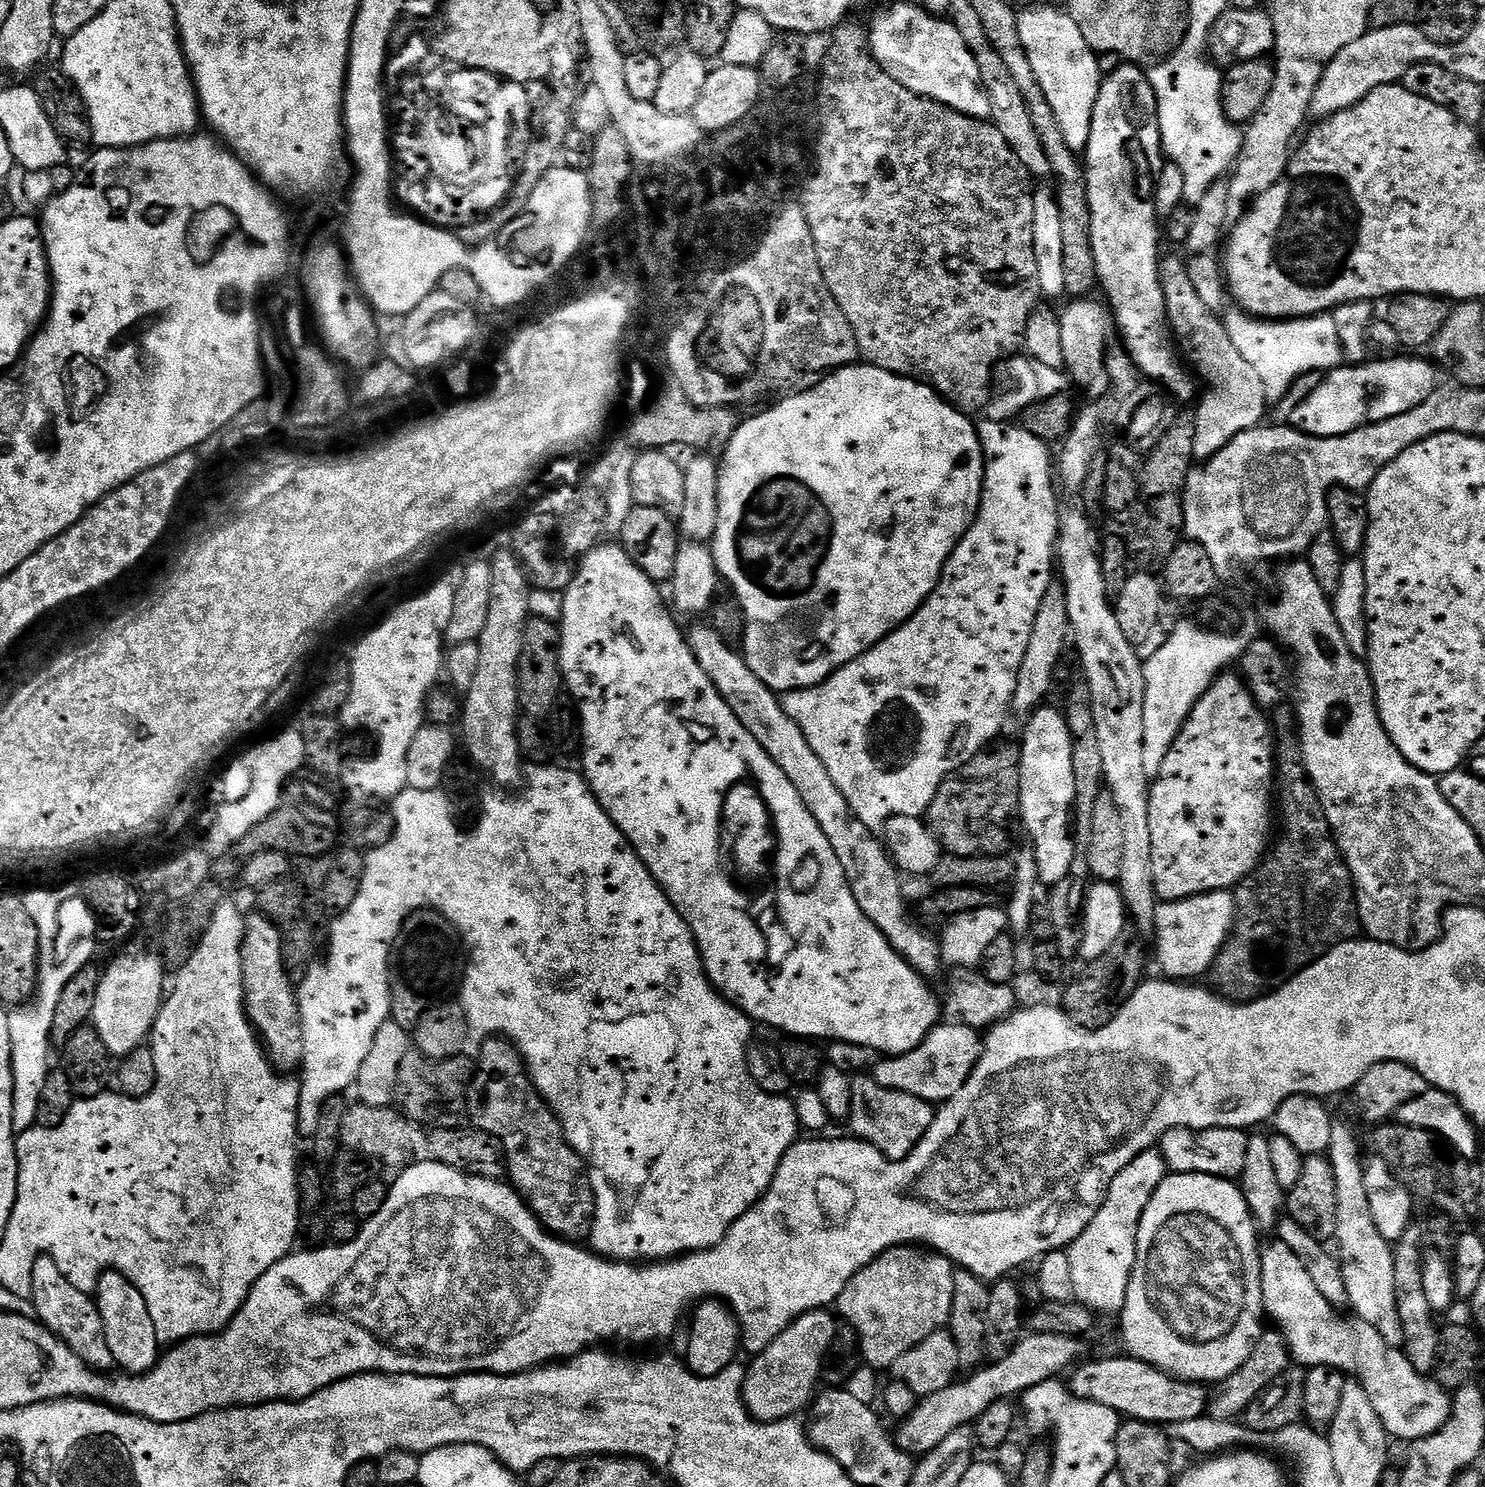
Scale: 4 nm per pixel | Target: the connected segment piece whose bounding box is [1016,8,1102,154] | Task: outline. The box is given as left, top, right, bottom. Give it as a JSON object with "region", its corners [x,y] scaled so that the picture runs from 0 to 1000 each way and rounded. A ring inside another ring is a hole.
{"region":[[[692,5],[685,10],[684,14],[686,26],[688,26],[688,31],[694,39],[694,44],[696,44],[696,52],[699,52],[699,58],[702,58],[702,63],[704,63],[704,69],[710,74],[719,98],[721,98],[722,102],[729,103],[734,95],[737,69],[739,69],[739,61],[742,53],[741,43],[738,41],[739,36],[732,30],[726,17],[719,11],[719,7],[714,6],[713,8],[711,5]]]}

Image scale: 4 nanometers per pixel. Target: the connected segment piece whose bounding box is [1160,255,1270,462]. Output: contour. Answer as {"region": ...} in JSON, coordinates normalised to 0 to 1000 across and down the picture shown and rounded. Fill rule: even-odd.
{"region":[[[785,171],[781,176],[781,192],[786,206],[785,215],[787,221],[795,237],[800,238],[799,244],[803,245],[807,252],[806,254],[814,260],[808,274],[805,276],[804,292],[805,309],[812,311],[820,303],[824,302],[834,291],[848,287],[852,283],[851,281],[855,272],[855,267],[847,249],[832,235],[826,219],[807,201],[799,180],[797,174]]]}

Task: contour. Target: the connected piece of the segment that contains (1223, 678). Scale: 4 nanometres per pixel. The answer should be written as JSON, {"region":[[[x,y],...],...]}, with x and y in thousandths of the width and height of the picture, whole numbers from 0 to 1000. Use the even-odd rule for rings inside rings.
{"region":[[[822,453],[813,463],[813,465],[804,475],[800,482],[797,491],[793,494],[791,502],[788,502],[788,507],[785,507],[785,512],[782,512],[782,518],[774,527],[774,569],[777,569],[777,596],[778,602],[782,606],[800,605],[802,603],[808,603],[811,600],[823,600],[832,598],[836,592],[838,592],[848,582],[853,575],[855,563],[858,560],[858,523],[861,518],[859,515],[860,501],[858,500],[858,490],[853,482],[852,477],[846,473],[846,470],[840,466],[834,454]]]}

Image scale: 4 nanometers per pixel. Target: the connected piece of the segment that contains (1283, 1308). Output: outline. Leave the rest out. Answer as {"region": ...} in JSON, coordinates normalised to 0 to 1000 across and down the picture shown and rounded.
{"region":[[[861,833],[857,833],[857,837],[851,837],[848,843],[848,856],[850,857],[850,873],[852,883],[857,888],[859,892],[865,898],[867,904],[869,914],[879,921],[893,919],[900,920],[908,926],[912,927],[920,935],[923,940],[923,946],[925,946],[928,954],[931,954],[931,959],[935,962],[935,966],[946,970],[957,968],[964,966],[975,955],[978,950],[978,939],[973,936],[966,927],[952,921],[952,919],[941,905],[933,902],[925,892],[911,886],[910,884],[902,885],[900,878],[896,877],[890,872],[888,865],[885,865],[882,859],[882,854],[877,851],[877,846],[869,841]]]}

